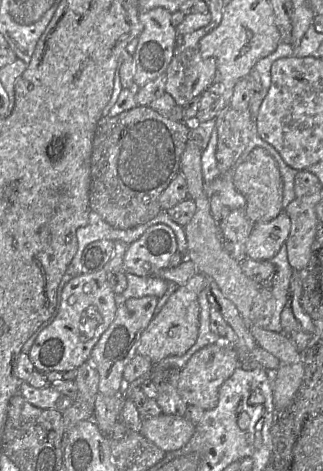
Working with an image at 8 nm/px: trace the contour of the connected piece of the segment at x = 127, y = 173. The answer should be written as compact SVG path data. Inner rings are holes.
M137 105L136 107L113 117L102 116L97 123L92 147L91 183L89 192L91 210L95 211L110 226L121 230L139 226L155 218L162 211L159 202L161 194L169 186L173 179L181 173L181 157L189 139L190 124L192 123L185 123L184 121L175 121L169 119L153 110L149 106L141 105Z

